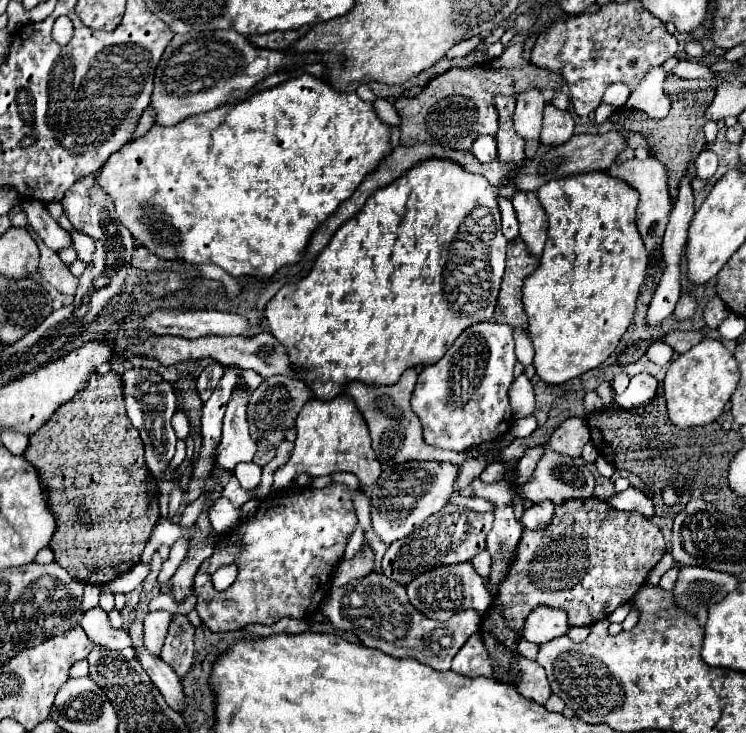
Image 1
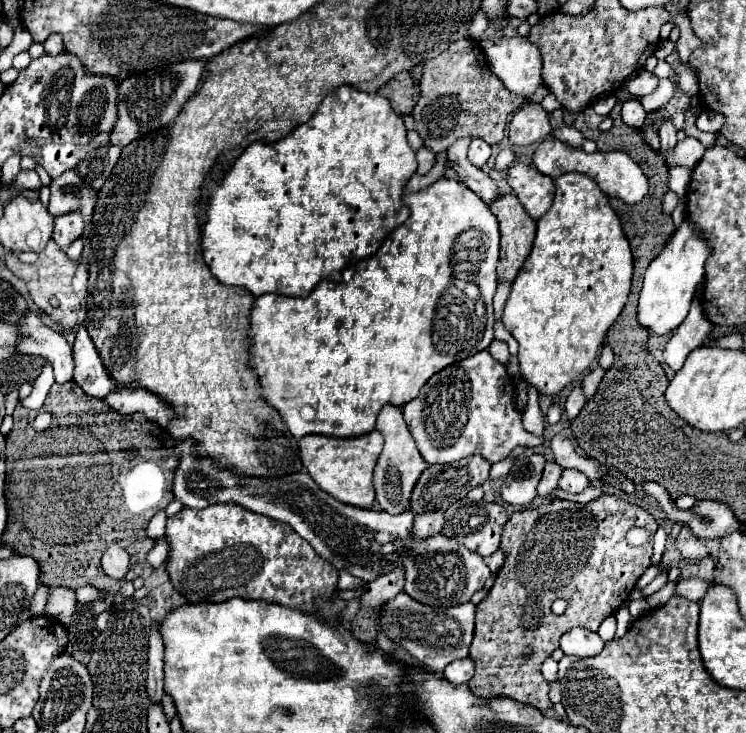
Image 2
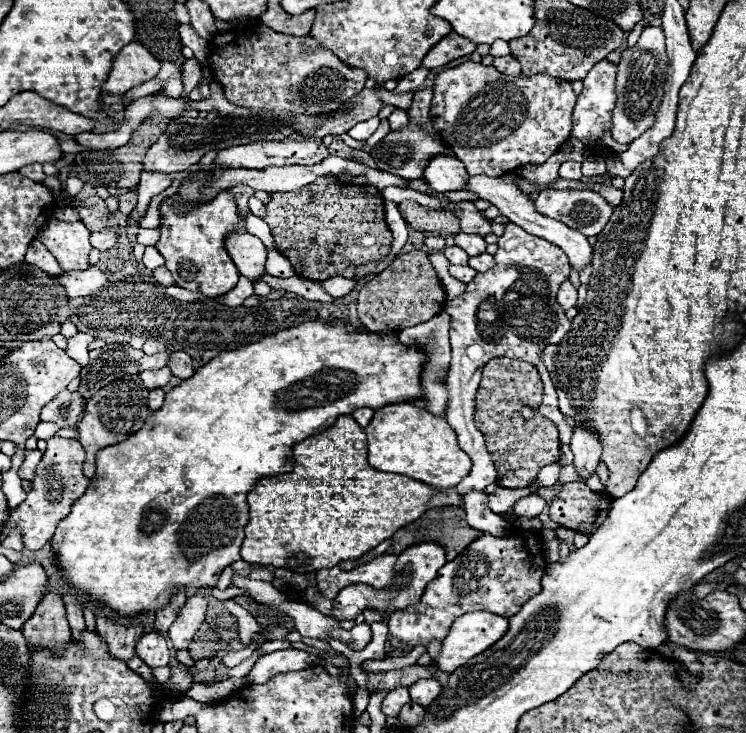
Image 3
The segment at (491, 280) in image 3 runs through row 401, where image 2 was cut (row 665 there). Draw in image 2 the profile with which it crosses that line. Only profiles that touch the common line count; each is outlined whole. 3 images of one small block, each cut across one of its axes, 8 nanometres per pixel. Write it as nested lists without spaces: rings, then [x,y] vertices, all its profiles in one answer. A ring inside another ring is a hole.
[[[472,658],[454,660],[448,668],[444,668],[444,678],[452,684],[468,684],[468,680],[474,676],[474,662]],[[548,658],[544,664],[542,664],[542,676],[548,680],[548,684],[554,684],[556,682],[556,674],[558,674],[558,662]]]

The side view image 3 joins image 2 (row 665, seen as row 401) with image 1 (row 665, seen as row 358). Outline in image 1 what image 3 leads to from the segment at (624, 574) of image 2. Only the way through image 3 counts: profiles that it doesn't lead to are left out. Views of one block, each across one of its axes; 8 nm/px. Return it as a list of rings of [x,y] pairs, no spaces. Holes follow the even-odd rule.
[[[590,498],[590,500],[574,500],[578,508],[574,512],[568,512],[568,502],[562,502],[556,506],[556,512],[550,520],[550,524],[544,530],[524,530],[514,562],[504,576],[498,594],[494,596],[492,604],[488,606],[484,620],[480,622],[480,636],[484,640],[484,646],[488,648],[488,654],[492,658],[494,676],[500,682],[512,684],[512,662],[519,656],[517,644],[523,637],[522,630],[526,616],[538,608],[538,606],[550,606],[550,608],[562,608],[568,612],[568,624],[572,626],[590,626],[592,622],[598,622],[606,616],[610,616],[618,606],[630,602],[634,594],[640,590],[640,586],[646,582],[648,572],[660,562],[660,558],[666,552],[666,542],[660,532],[660,528],[646,516],[636,512],[618,512],[608,506],[608,502]]]

